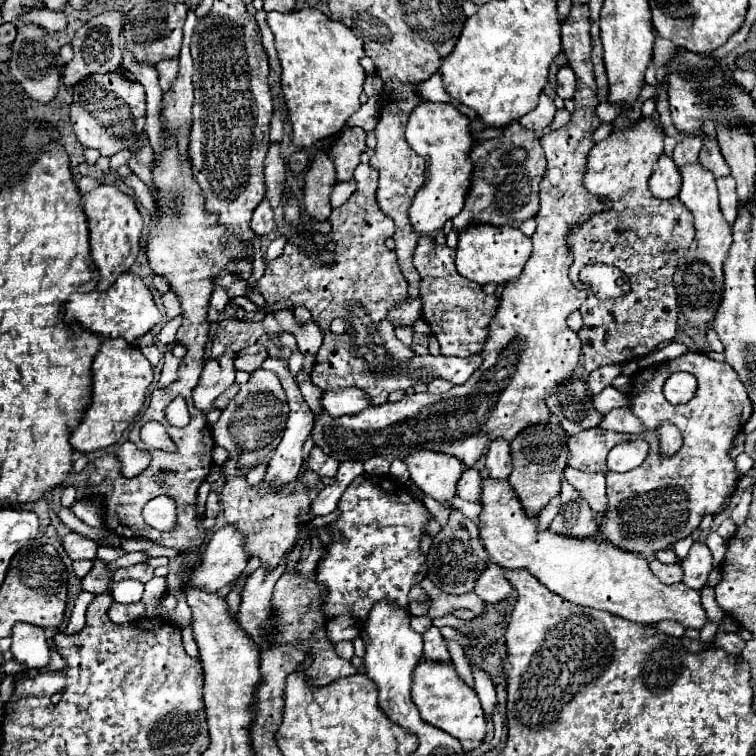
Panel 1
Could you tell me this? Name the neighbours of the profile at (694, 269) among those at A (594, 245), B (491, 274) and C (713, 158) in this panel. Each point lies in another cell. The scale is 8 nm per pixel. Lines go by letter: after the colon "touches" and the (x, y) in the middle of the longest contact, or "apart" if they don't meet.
A: touches (685, 252)
B: apart
C: touches (707, 169)

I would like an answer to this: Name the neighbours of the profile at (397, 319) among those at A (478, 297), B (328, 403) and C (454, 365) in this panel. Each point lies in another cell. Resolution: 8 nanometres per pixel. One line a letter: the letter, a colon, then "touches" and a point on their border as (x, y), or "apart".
A: touches (421, 306)
B: apart
C: touches (390, 311)

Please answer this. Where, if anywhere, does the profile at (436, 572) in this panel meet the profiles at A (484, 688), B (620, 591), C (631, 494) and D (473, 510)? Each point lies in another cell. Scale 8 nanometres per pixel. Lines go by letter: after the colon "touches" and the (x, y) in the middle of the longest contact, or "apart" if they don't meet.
A: apart
B: touches (481, 541)
C: apart
D: touches (464, 514)

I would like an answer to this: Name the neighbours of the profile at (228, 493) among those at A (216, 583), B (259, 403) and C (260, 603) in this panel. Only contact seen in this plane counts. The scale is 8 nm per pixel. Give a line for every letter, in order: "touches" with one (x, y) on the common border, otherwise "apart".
A: touches (243, 533)
B: touches (238, 463)
C: touches (276, 565)

